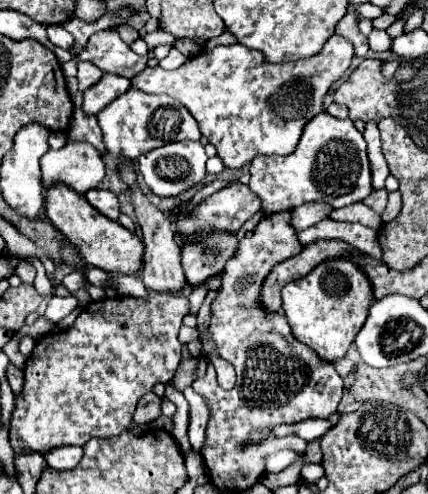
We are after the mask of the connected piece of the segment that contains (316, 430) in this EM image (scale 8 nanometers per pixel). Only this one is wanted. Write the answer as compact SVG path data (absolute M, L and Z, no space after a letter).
M308 419L308 421L302 421L300 425L280 425L274 429L274 435L286 437L288 433L296 433L306 441L320 441L330 429L332 429L332 423L328 419Z

